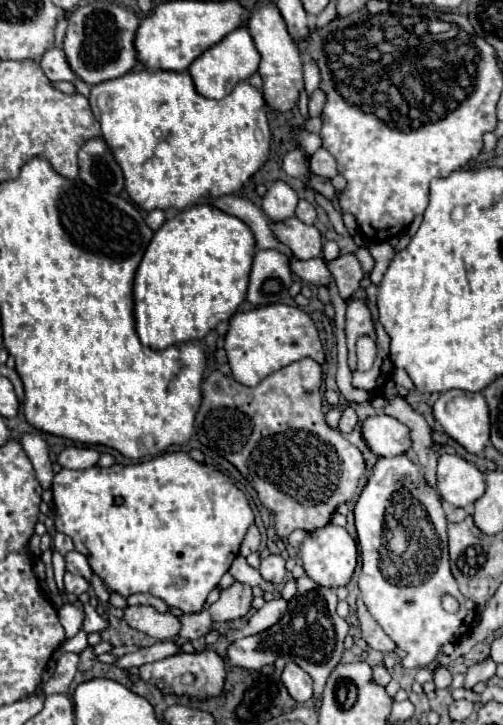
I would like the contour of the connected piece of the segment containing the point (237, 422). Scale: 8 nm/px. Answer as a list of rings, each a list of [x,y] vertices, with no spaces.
[[[301,359],[263,379],[257,387],[245,387],[231,375],[213,371],[203,381],[203,403],[197,413],[197,437],[211,451],[225,457],[247,477],[263,507],[275,517],[275,533],[287,539],[295,529],[315,531],[325,527],[341,503],[353,499],[359,479],[365,473],[363,453],[351,445],[337,429],[331,429],[321,411],[323,371],[313,359]]]

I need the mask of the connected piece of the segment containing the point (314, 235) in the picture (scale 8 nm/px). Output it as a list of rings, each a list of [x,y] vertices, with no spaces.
[[[289,217],[285,221],[271,221],[271,231],[277,237],[277,241],[281,241],[283,245],[287,245],[293,253],[295,259],[299,261],[307,261],[313,257],[321,255],[321,233],[317,231],[315,225],[305,225],[303,221],[299,221],[297,217]]]

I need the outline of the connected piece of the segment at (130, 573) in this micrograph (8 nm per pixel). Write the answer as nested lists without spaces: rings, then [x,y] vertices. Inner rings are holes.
[[[183,451],[163,453],[163,455],[159,455],[159,457],[151,459],[151,461],[143,461],[143,463],[137,463],[137,465],[111,465],[107,469],[89,467],[89,469],[77,469],[77,471],[61,469],[55,475],[55,479],[53,479],[53,499],[55,499],[55,507],[57,507],[57,513],[55,513],[55,527],[57,527],[57,531],[61,531],[61,533],[65,533],[65,535],[69,535],[73,539],[75,549],[81,551],[89,559],[89,565],[95,571],[111,569],[111,585],[109,587],[113,591],[117,591],[123,597],[133,595],[133,593],[151,593],[151,595],[163,599],[167,605],[179,607],[185,613],[201,611],[209,591],[219,585],[219,579],[229,569],[233,559],[237,557],[239,545],[241,545],[249,525],[253,525],[253,511],[251,511],[245,495],[221,471],[217,471],[217,469],[213,469],[209,465],[201,465],[201,463],[193,461]],[[115,497],[123,497],[123,505],[115,505],[113,503]]]

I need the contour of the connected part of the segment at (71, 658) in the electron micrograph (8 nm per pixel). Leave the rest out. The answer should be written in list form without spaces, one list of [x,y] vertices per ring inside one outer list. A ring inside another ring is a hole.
[[[63,653],[57,661],[57,669],[51,675],[51,679],[47,683],[41,685],[43,695],[53,695],[53,693],[63,693],[69,695],[69,685],[77,673],[77,663],[79,663],[79,655],[75,653]]]

